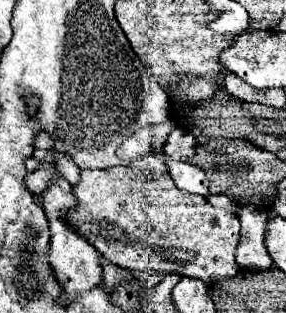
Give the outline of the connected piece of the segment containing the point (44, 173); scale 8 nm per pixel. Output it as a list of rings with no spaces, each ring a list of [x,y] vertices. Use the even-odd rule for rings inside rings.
[[[41,163],[35,173],[29,173],[29,175],[27,175],[25,185],[27,185],[27,189],[35,195],[35,201],[39,201],[39,195],[41,195],[43,189],[47,187],[47,181],[49,181],[51,173],[53,173],[53,169],[51,169],[47,163]]]

